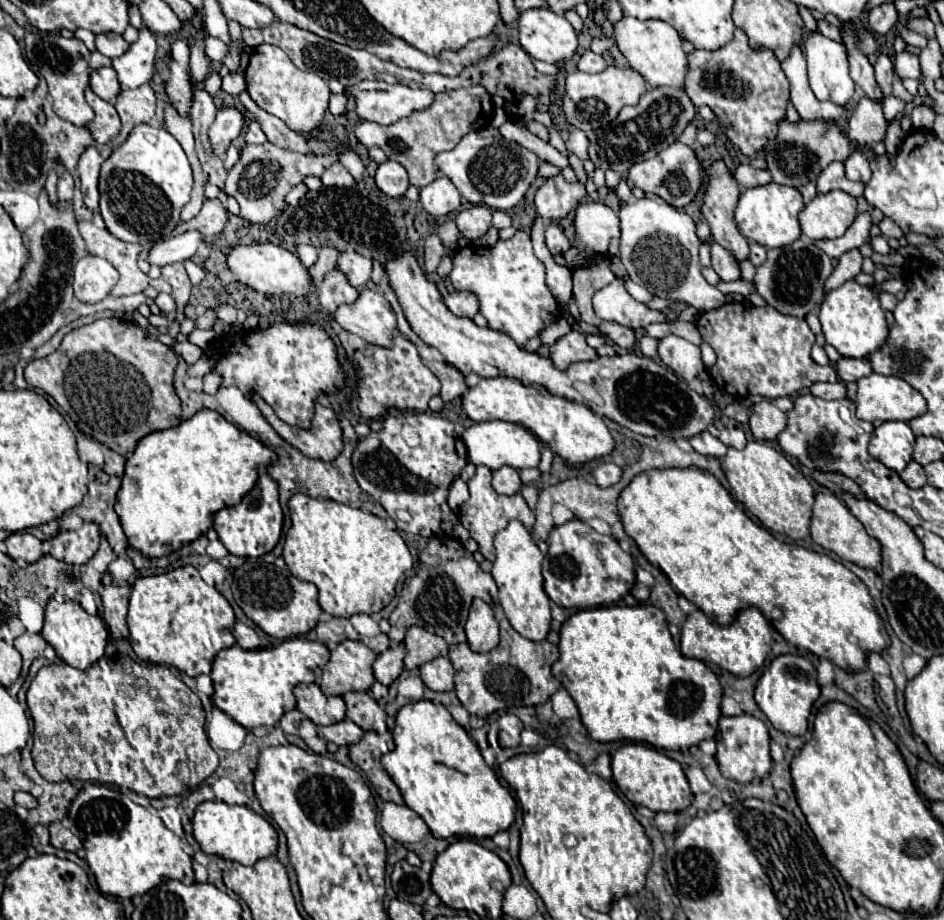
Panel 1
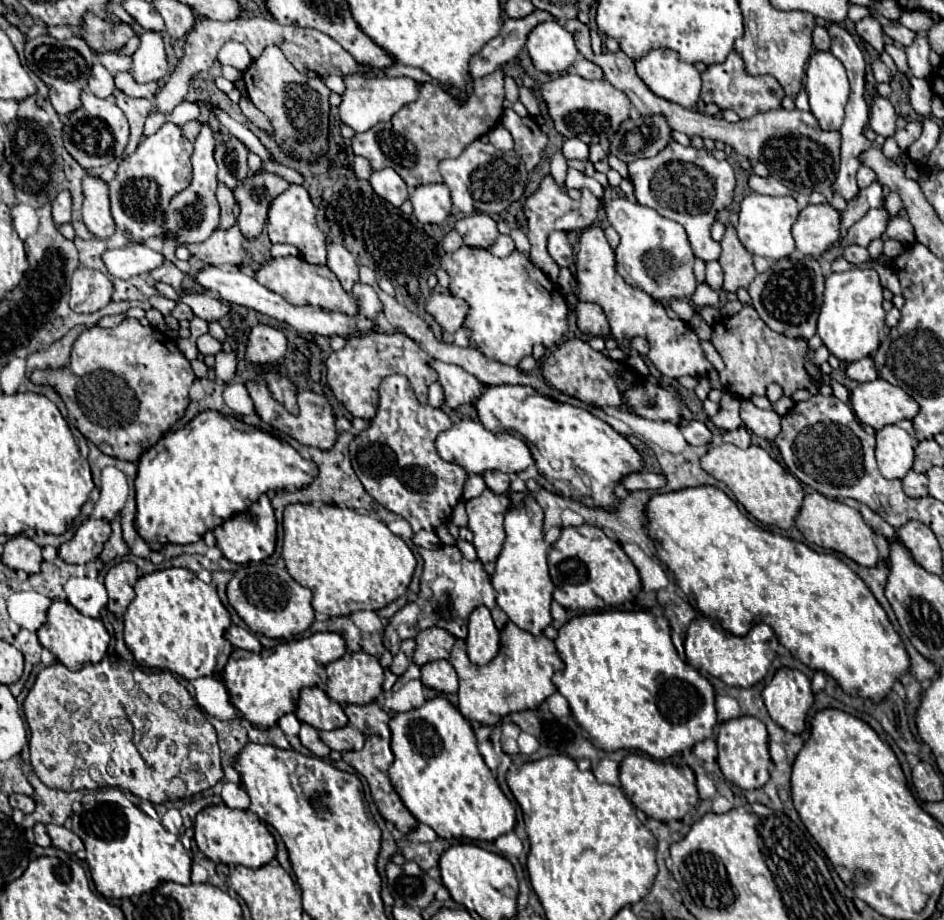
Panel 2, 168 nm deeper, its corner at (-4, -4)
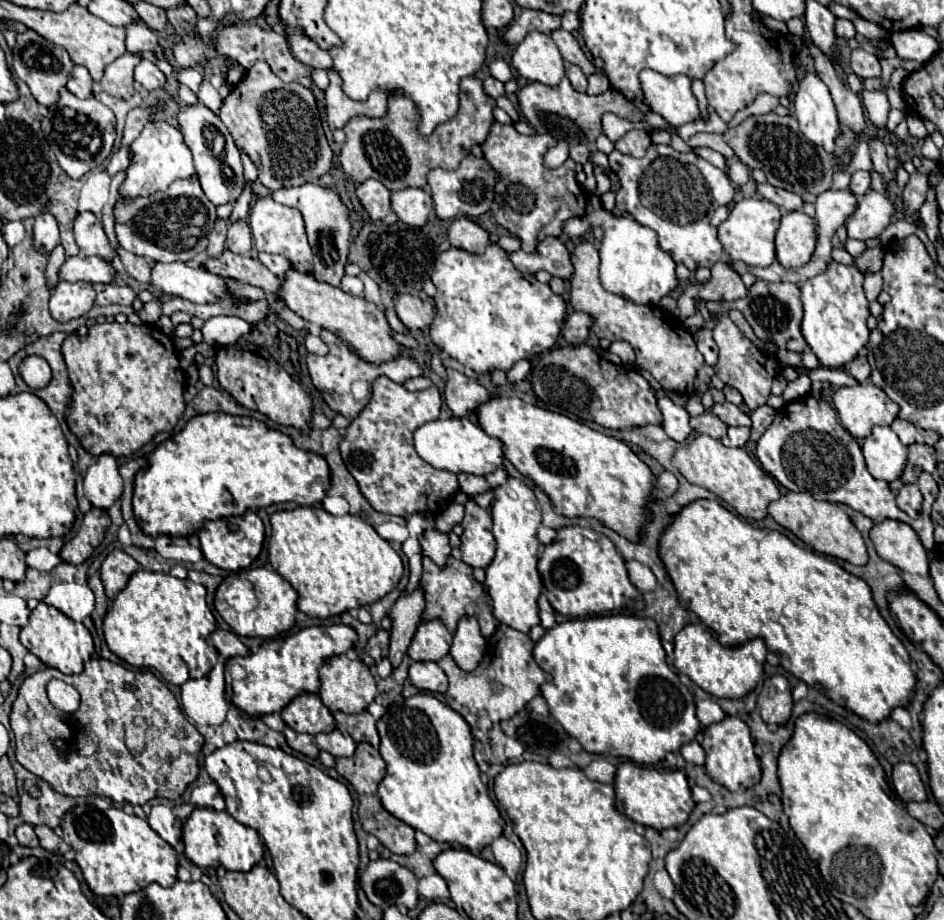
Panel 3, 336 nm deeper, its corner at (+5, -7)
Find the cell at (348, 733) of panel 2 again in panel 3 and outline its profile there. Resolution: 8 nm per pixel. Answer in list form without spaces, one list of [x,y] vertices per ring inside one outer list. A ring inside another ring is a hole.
[[[334,729],[330,733],[320,733],[314,737],[314,743],[320,751],[326,751],[334,757],[350,757],[356,749],[356,743],[350,735]]]

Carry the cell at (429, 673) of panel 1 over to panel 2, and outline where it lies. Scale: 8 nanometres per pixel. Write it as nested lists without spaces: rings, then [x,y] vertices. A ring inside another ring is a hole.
[[[435,660],[421,666],[421,682],[437,692],[457,692],[457,672],[447,660]]]

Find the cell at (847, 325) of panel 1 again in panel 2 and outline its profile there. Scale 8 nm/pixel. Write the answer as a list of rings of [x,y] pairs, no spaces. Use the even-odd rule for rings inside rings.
[[[853,268],[849,272],[831,272],[825,278],[823,304],[817,320],[817,334],[827,350],[841,362],[855,362],[879,348],[885,330],[885,310],[881,308],[881,282],[873,268]]]

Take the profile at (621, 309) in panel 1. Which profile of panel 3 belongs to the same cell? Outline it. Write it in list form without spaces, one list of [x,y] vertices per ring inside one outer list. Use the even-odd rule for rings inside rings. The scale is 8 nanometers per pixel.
[[[582,241],[576,245],[574,253],[572,253],[572,265],[574,265],[574,273],[572,273],[572,279],[570,279],[570,303],[576,311],[584,311],[588,315],[594,317],[594,325],[592,325],[592,331],[602,339],[606,337],[608,341],[616,341],[616,339],[622,339],[622,341],[628,341],[632,345],[632,349],[636,351],[636,363],[646,369],[664,389],[670,389],[674,393],[680,393],[680,395],[686,395],[690,397],[694,393],[694,381],[696,381],[696,373],[698,369],[704,365],[704,357],[702,353],[696,349],[696,343],[694,343],[694,337],[690,335],[690,331],[684,327],[682,321],[678,321],[672,313],[660,309],[660,307],[650,307],[650,305],[634,305],[632,301],[624,299],[624,297],[618,297],[614,293],[608,293],[602,285],[600,285],[600,279],[598,279],[598,249],[594,243],[588,243],[588,241]]]

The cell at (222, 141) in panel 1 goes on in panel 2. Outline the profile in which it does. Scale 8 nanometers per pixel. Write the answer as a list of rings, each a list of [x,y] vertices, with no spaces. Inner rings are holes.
[[[203,126],[197,140],[195,140],[195,152],[191,156],[193,160],[193,180],[191,184],[175,194],[169,202],[169,208],[165,210],[165,224],[163,224],[163,238],[173,238],[175,244],[187,246],[187,244],[199,244],[207,240],[219,226],[219,204],[215,198],[217,190],[217,178],[215,178],[215,140],[211,138],[211,126]]]

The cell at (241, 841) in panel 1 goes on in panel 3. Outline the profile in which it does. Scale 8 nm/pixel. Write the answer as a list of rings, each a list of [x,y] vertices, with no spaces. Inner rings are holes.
[[[196,807],[184,825],[182,841],[186,847],[184,849],[186,857],[198,867],[224,867],[226,871],[250,871],[264,855],[264,845],[254,829],[238,823],[226,811],[216,809]]]

